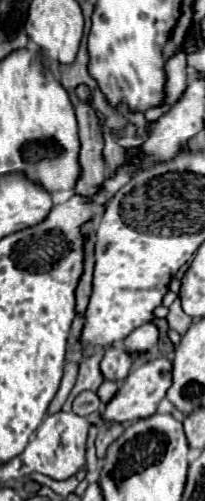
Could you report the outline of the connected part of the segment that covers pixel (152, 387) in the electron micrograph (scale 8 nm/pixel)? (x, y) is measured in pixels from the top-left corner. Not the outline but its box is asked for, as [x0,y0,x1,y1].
[102,359,172,425]

